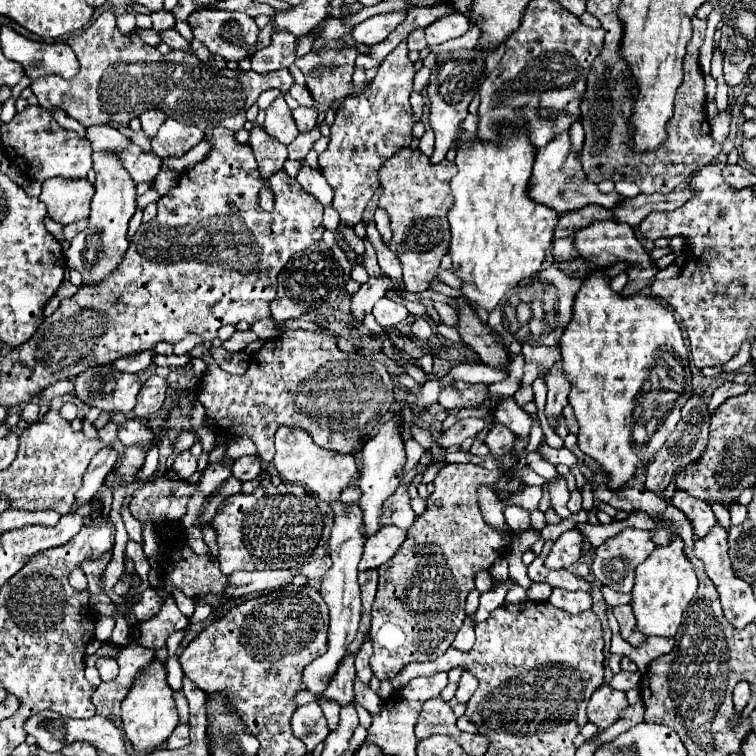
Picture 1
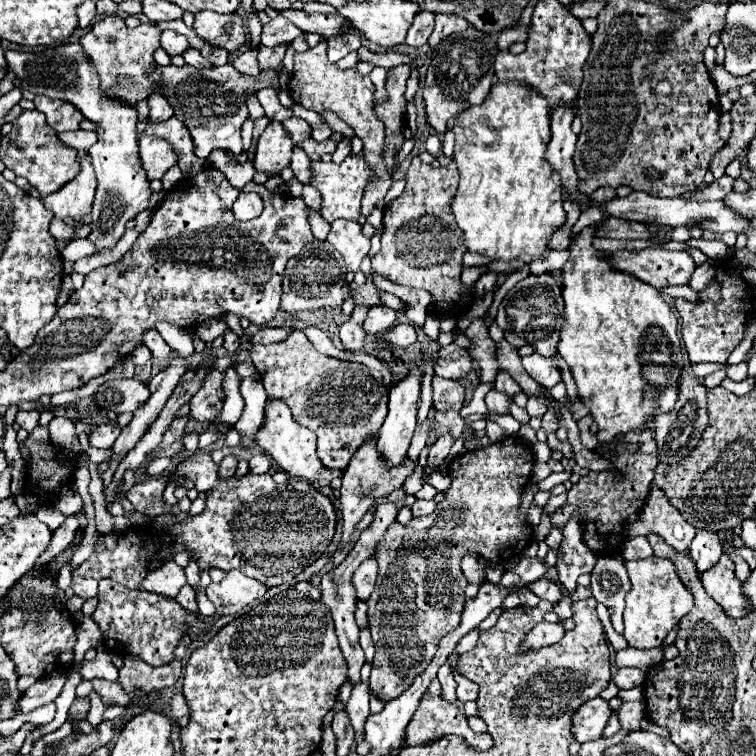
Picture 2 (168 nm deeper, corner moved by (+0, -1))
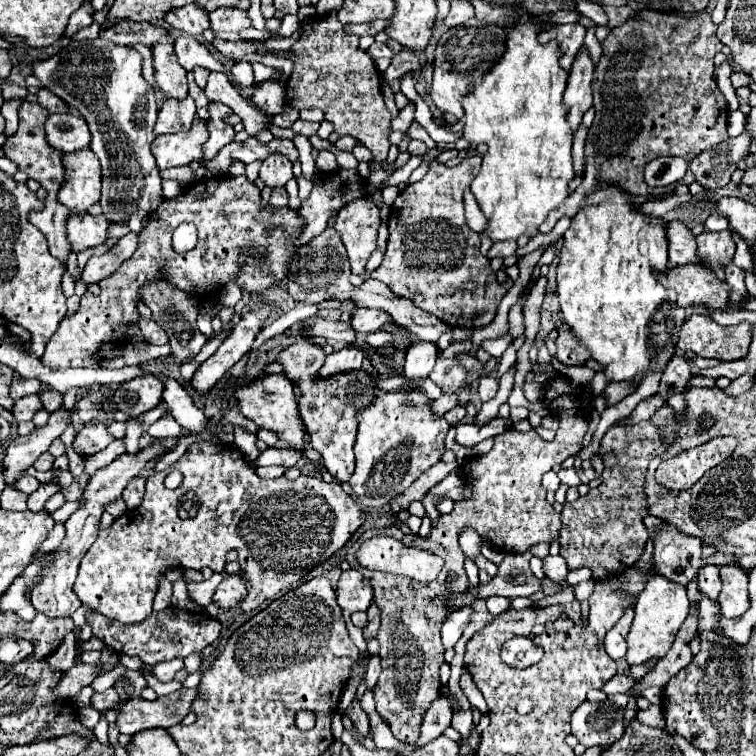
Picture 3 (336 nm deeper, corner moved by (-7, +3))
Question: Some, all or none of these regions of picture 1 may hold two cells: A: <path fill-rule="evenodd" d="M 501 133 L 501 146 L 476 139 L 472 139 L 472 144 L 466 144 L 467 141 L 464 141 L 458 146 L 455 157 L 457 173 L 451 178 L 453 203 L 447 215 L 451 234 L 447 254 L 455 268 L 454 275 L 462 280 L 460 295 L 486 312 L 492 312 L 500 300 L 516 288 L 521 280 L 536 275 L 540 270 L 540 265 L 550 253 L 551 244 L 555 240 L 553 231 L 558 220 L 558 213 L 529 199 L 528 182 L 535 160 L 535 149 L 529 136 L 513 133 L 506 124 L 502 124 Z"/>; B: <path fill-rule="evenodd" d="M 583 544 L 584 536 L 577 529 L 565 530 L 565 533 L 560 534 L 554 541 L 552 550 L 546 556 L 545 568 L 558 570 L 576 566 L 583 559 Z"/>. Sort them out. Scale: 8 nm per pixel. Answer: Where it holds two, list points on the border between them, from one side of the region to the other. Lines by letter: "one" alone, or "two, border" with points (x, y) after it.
A: one
B: one

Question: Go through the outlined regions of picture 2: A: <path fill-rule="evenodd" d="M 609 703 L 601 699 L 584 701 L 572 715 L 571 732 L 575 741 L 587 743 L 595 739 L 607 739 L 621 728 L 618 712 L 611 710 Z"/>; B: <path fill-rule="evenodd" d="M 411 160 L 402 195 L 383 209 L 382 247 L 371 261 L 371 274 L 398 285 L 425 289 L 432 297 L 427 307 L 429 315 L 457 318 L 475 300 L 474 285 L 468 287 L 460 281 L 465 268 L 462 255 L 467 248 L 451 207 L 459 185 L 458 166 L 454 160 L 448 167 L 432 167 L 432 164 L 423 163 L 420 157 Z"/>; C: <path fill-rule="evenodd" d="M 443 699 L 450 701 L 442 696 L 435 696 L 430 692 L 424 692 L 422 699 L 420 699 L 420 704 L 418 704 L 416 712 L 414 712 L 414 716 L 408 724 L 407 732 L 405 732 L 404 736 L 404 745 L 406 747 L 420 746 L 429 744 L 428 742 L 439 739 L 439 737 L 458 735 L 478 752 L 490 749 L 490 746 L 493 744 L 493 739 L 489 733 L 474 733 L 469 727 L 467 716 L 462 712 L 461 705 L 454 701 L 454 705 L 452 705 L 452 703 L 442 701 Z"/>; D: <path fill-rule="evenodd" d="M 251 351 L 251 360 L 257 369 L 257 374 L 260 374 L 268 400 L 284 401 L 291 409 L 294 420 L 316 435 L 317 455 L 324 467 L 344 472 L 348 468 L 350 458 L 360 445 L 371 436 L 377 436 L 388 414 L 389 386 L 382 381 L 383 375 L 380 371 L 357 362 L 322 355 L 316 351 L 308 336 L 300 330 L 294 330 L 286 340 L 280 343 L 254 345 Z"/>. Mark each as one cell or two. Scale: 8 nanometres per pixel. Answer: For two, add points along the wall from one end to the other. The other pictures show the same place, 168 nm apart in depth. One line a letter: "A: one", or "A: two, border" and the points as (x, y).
A: two, border (611, 710), (608, 720), (601, 731), (602, 737)
B: one
C: one
D: one

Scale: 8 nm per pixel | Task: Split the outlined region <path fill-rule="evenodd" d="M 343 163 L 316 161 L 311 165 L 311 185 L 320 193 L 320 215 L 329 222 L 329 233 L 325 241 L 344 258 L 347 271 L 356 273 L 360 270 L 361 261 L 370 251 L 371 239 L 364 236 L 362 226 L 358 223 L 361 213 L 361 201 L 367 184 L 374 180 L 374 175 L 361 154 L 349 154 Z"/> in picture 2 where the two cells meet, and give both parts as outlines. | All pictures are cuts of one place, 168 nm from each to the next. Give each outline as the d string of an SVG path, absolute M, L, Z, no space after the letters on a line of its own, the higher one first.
M349 154L343 163L336 164L329 161L316 161L311 165L311 185L320 193L321 207L320 215L329 223L336 219L360 219L361 201L363 200L364 189L367 184L374 180L374 175L361 154L353 156Z
M336 219L329 223L329 233L325 241L344 258L347 271L356 273L361 261L370 251L371 239L364 236L362 226L357 220Z

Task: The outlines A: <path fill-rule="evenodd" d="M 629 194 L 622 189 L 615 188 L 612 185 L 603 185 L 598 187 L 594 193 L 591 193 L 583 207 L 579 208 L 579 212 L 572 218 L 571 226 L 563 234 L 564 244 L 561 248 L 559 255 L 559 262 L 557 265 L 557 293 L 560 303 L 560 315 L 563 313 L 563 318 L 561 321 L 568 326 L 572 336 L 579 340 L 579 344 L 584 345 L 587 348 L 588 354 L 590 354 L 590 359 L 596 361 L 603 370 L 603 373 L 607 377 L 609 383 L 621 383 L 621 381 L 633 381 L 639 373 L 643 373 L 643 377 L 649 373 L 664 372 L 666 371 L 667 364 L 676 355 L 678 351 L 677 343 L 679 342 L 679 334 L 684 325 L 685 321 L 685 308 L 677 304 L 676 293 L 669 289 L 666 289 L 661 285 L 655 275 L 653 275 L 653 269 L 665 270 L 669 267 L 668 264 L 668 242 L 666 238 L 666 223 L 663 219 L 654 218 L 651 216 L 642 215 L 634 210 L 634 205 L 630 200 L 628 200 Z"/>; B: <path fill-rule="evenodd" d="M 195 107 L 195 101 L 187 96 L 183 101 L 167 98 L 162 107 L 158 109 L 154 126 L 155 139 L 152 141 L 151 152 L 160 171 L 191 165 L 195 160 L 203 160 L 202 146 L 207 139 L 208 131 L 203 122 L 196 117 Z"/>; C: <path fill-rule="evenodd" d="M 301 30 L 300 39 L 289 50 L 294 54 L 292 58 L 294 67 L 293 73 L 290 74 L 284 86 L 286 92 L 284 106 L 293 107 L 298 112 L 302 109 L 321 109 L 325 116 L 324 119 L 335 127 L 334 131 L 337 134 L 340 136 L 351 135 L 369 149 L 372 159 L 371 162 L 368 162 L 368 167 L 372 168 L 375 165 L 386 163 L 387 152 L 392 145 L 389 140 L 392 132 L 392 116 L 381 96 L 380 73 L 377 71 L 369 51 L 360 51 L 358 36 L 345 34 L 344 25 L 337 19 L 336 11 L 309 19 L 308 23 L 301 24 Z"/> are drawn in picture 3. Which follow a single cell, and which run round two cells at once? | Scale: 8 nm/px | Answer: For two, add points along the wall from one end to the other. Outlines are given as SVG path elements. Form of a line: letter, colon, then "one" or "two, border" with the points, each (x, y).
A: one
B: two, border (196, 117), (190, 128), (186, 131), (160, 133), (155, 136)
C: one

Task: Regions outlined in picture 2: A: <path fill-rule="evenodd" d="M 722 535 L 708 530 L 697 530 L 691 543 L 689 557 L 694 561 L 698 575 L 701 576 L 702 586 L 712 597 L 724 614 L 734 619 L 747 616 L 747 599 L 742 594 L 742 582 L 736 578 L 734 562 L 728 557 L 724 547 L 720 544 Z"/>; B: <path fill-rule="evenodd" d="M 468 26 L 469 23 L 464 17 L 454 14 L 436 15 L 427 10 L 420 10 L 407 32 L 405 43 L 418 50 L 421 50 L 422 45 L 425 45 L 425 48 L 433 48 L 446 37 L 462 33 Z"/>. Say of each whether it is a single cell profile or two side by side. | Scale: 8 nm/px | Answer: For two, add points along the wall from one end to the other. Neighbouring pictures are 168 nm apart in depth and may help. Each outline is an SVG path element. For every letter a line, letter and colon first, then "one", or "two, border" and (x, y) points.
A: two, border (725, 552), (714, 565), (700, 575)
B: two, border (436, 15), (433, 29), (429, 34), (428, 46)

